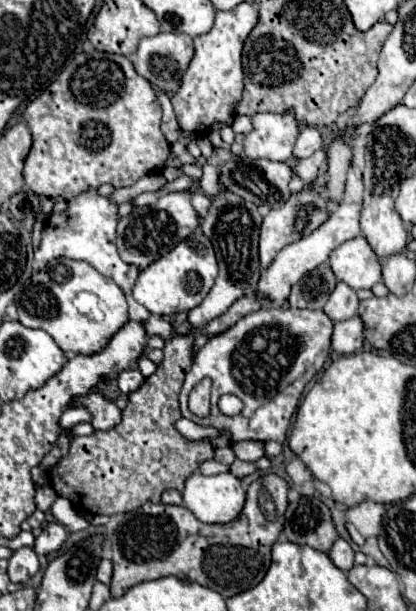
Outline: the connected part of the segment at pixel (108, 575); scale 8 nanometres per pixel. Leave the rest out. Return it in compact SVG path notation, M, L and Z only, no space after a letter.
M102 559L102 561L100 561L96 579L98 579L100 583L104 583L104 585L110 583L110 579L112 579L112 561L110 561L110 559Z

